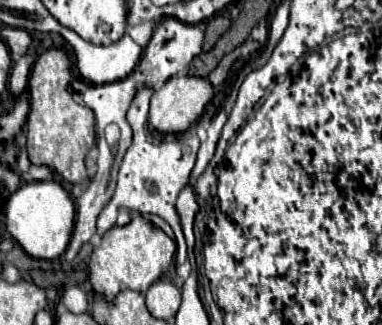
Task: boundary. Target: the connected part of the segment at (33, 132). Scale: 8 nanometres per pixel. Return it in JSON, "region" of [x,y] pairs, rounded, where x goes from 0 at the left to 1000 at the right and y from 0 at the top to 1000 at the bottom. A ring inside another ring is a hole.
{"region":[[[128,151],[107,163],[86,200],[76,243],[81,286],[81,348],[71,372],[71,465],[81,502],[123,502],[134,520],[165,538],[181,563],[202,569],[228,551],[223,477],[249,440],[249,354],[233,329],[217,329],[191,311],[175,280],[186,249],[186,182],[160,151]],[[128,434],[144,477],[128,477]]]}

